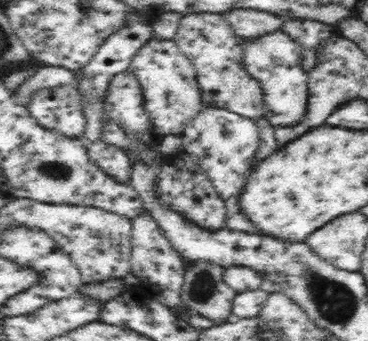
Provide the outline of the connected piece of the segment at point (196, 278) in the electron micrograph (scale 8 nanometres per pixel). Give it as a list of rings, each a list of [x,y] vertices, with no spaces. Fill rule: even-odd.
[[[212,262],[188,265],[181,297],[195,314],[215,323],[233,320],[232,303],[237,293],[224,282],[224,268]]]

